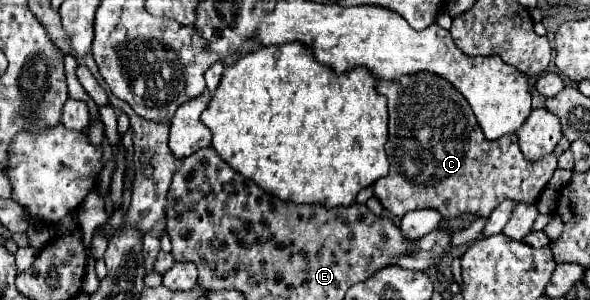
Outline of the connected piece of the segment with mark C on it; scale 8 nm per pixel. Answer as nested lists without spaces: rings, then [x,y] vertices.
[[[406,74],[404,78],[396,78],[396,82],[378,80],[376,92],[388,100],[390,120],[386,154],[390,162],[390,174],[374,184],[374,196],[398,218],[404,218],[404,214],[410,210],[422,208],[438,210],[442,218],[456,218],[460,214],[486,218],[504,200],[534,204],[558,168],[558,157],[554,152],[536,162],[528,162],[528,158],[524,158],[520,152],[516,134],[502,136],[494,142],[486,140],[466,98],[436,74]]]

